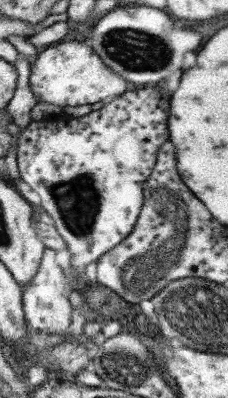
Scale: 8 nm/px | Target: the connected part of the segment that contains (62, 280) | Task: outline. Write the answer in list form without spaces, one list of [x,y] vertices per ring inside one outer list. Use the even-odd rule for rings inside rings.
[[[47,249],[38,277],[27,288],[23,288],[23,307],[31,328],[41,330],[47,335],[59,333],[65,336],[71,331],[74,309],[69,299],[69,291],[72,280],[69,271],[61,269],[61,265],[57,263],[57,252]]]

